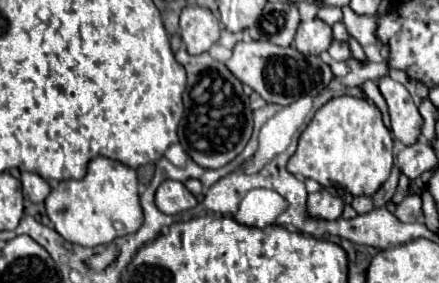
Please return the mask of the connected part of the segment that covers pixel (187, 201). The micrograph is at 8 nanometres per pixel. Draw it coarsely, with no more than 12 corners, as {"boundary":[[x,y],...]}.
{"boundary":[[162,181],[156,207],[176,215],[196,207],[196,197],[180,181]]}

